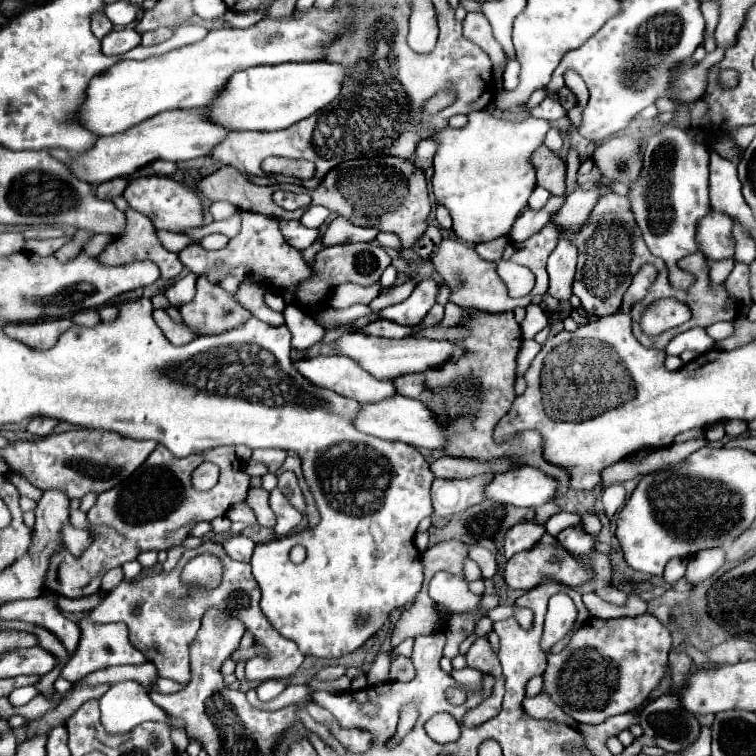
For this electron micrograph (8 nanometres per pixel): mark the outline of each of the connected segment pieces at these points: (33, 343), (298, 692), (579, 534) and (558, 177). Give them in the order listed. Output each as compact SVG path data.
M52 319L38 323L6 323L4 331L12 339L22 341L34 349L50 349L58 341L58 337L72 325L72 319Z
M289 685L278 697L268 702L263 709L276 711L305 700L307 695L310 697L310 688L307 685Z
M580 525L578 527L568 527L558 533L556 537L564 549L568 549L574 555L586 555L594 549L594 537L588 535Z
M540 145L538 151L530 157L538 185L548 189L552 195L564 195L566 193L566 163L558 157L558 153L550 151L546 145Z

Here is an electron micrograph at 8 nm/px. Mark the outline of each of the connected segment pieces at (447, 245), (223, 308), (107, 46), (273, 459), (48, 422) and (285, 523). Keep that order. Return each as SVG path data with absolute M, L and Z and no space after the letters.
M444 239L436 255L432 257L432 263L438 275L444 279L444 283L450 287L450 299L448 299L450 303L456 303L460 307L470 307L470 309L476 307L478 311L486 311L486 313L504 313L516 307L526 307L530 303L530 301L524 301L524 297L520 299L508 297L506 283L496 273L496 263L484 261L470 245L464 245L462 241Z
M206 275L198 277L194 299L184 303L178 311L184 317L184 323L190 329L196 329L198 335L224 333L252 317L232 293L224 291L220 285L208 283Z
M114 29L106 39L102 39L102 53L104 55L122 55L134 47L138 47L142 41L142 35L134 29Z
M254 449L252 459L264 463L264 465L268 467L268 471L274 473L274 471L278 471L280 465L284 463L286 451L282 451L282 449Z
M34 417L26 425L26 431L30 431L36 437L44 437L44 435L50 435L58 423L60 423L58 419L50 419L50 417Z
M278 487L270 493L270 507L278 517L278 523L274 527L276 537L286 537L300 525L302 515L290 505L290 501L282 495L282 491Z

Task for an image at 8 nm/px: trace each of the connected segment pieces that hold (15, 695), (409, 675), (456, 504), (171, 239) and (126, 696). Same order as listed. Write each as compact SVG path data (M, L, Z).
M20 687L20 689L14 689L8 699L10 699L10 703L14 707L20 707L20 705L26 705L36 695L38 695L38 689L36 687Z
M396 655L390 663L390 679L392 681L410 681L414 679L416 671L414 671L414 665L412 665L412 659L408 657L402 657L402 655Z
M494 473L478 475L474 479L434 479L432 505L438 517L450 517L466 511L468 507L484 501L486 483L494 479Z
M158 231L158 237L164 247L168 247L170 251L176 251L176 253L180 253L186 245L192 243L192 239L188 235L176 235L176 233L168 233L168 231Z
M120 681L98 699L101 724L110 735L130 733L146 721L168 721L166 713L152 703L148 691L138 681Z

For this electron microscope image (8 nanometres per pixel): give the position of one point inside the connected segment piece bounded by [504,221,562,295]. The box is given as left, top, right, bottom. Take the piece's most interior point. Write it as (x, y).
(533, 252)

